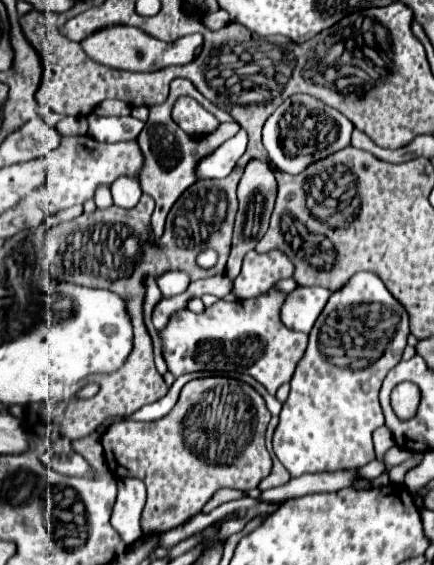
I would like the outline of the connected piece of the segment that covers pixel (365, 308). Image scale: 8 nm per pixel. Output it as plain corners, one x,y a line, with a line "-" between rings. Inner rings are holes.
356,273
342,289
330,295
324,311
310,331
306,353
292,375
292,389
282,405
280,423
274,431
274,453
292,477
336,469
358,469
376,459
372,431
384,425
378,391
388,371
402,359
402,351
410,335
408,319
406,309
392,297
382,279
374,273

